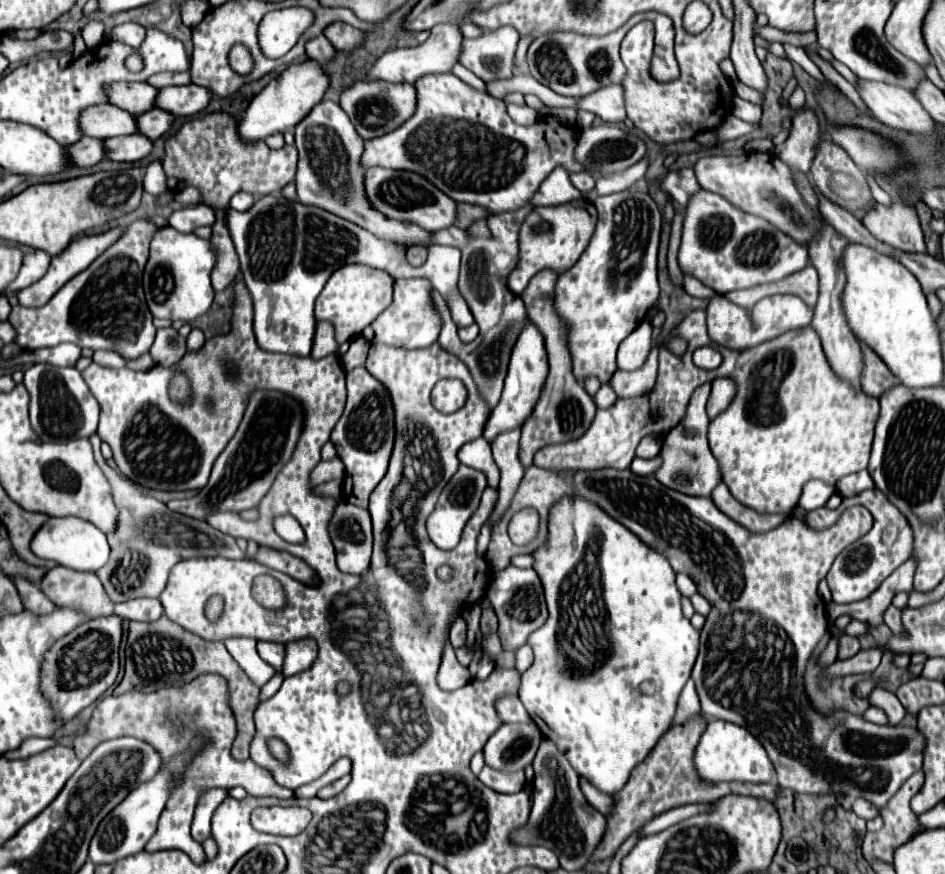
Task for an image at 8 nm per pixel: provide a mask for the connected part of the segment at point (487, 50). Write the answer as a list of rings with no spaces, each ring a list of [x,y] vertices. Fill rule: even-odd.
[[[509,25],[495,31],[485,31],[477,39],[463,39],[459,63],[481,77],[485,83],[495,79],[509,79],[513,75],[517,41],[519,33]]]

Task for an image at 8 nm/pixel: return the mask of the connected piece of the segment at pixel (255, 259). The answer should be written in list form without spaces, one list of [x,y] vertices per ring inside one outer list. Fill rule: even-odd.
[[[281,193],[257,199],[245,213],[225,209],[225,225],[241,257],[245,285],[253,297],[253,331],[257,345],[267,351],[299,357],[311,355],[317,325],[313,313],[315,299],[339,267],[361,263],[383,269],[395,279],[409,279],[417,273],[417,267],[407,263],[405,249],[397,251],[397,245],[377,241],[377,237],[365,233],[365,229],[341,221],[341,217],[333,217],[325,209],[289,201]]]

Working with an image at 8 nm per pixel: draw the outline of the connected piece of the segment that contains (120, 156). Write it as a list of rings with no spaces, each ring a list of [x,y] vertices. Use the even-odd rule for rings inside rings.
[[[141,133],[111,137],[111,139],[105,139],[105,145],[109,145],[109,159],[127,161],[127,163],[141,161],[153,151],[153,141],[149,137],[143,137]]]

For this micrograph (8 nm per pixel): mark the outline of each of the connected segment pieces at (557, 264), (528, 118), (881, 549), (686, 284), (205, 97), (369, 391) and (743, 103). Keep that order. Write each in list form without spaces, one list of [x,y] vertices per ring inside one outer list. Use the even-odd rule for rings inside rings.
[[[579,199],[569,201],[555,207],[535,207],[533,213],[523,221],[521,225],[521,241],[519,241],[519,267],[513,271],[513,277],[509,277],[509,289],[513,289],[517,295],[521,295],[531,277],[537,275],[541,269],[551,267],[555,271],[567,271],[577,263],[581,253],[587,249],[597,225],[597,211],[591,203]],[[541,223],[547,223],[551,229],[537,233],[535,227],[541,227]]]
[[[507,105],[507,113],[519,125],[531,125],[539,119],[539,113],[527,105]]]
[[[869,489],[869,491],[863,491],[855,497],[843,499],[843,503],[837,509],[819,507],[819,509],[807,513],[807,523],[815,529],[825,529],[825,527],[833,525],[847,507],[857,505],[857,503],[865,505],[871,511],[875,523],[873,523],[873,529],[865,537],[861,537],[859,541],[855,541],[843,553],[837,555],[831,571],[827,573],[827,583],[829,583],[835,603],[855,603],[855,601],[869,597],[899,565],[903,565],[909,559],[909,553],[911,553],[913,539],[911,539],[909,523],[899,513],[899,509],[895,509],[887,501],[887,497],[879,489]]]
[[[683,273],[683,289],[693,295],[693,297],[701,297],[701,299],[709,299],[713,295],[713,291],[709,287],[705,287],[697,277],[693,277],[691,273]]]
[[[185,85],[185,87],[165,87],[161,89],[161,101],[157,101],[157,107],[179,115],[197,115],[201,113],[213,99],[213,93],[207,87],[199,85]]]
[[[365,367],[347,373],[347,403],[341,419],[331,431],[331,443],[345,465],[343,499],[359,507],[369,505],[369,495],[385,477],[395,445],[395,409],[387,387]]]
[[[738,96],[733,98],[732,114],[745,123],[759,123],[761,121],[761,107]]]

